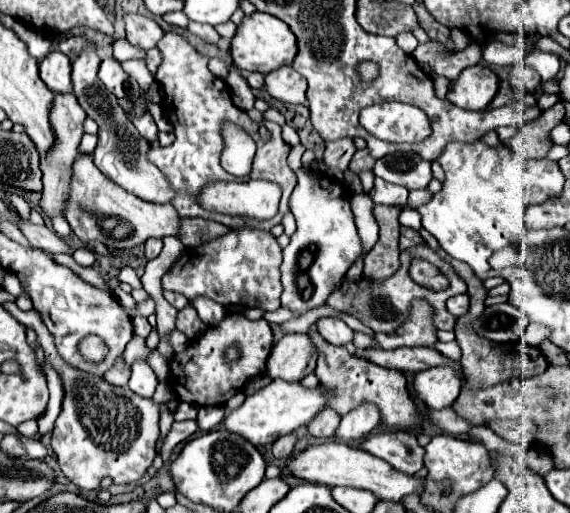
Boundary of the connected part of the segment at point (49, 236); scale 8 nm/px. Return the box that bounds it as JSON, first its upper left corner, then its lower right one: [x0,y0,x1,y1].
[17,216,67,254]

